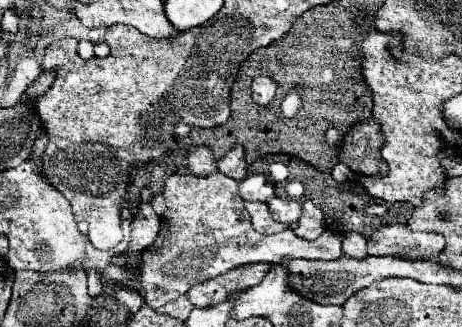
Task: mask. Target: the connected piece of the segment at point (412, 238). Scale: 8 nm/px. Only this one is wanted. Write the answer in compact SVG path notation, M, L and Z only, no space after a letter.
M406 224L382 226L368 238L368 254L390 256L400 248L418 248L428 254L438 254L444 250L444 238L432 232L412 232Z

